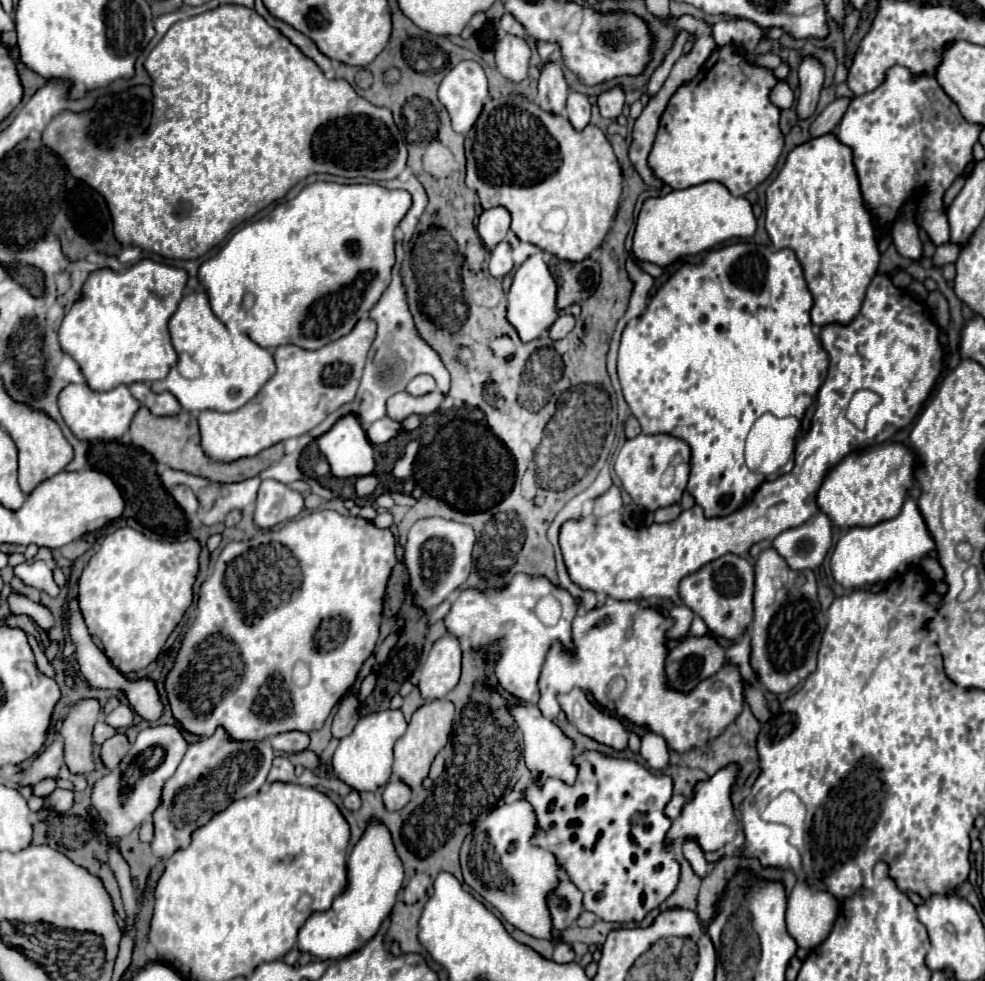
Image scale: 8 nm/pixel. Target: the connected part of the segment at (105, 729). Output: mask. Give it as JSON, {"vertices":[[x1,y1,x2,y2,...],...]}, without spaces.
{"vertices":[[98,722,94,726,94,742,96,742,96,744,102,744,104,740,112,738,112,736,114,736,114,732,116,732,116,730,114,730,114,728,110,728,110,726,105,722]]}

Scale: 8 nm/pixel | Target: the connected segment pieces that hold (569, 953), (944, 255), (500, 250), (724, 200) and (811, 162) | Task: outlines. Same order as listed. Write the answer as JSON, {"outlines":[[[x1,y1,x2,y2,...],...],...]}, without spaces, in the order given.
{"outlines":[[[556,944,552,960,554,960,554,962,558,962,558,964,572,962,572,960,574,960,574,950,570,948,570,944]],[[952,242,942,244,942,246,938,246,936,254,932,256,932,264,934,264,936,268,942,268,942,266,946,266,946,264,956,262,958,254,960,254,960,250,958,250,958,246,956,246,956,244,952,244]],[[500,242,494,250,492,250,492,258,490,258,490,274,494,278,504,278,510,270,512,270,514,262,512,262,512,248,508,242]],[[704,182,686,190,674,190,660,198,648,198,638,214,632,252,638,260,666,266,680,256,694,256,730,238,750,238,756,232,756,218,746,198,732,196,718,182]],[[834,134,808,140,788,154,784,168,766,190,766,232,774,248,794,250,802,266,808,290,814,298,812,322,820,328,828,326,830,322,850,324,856,318,866,288,878,270,880,252,874,238,870,214,862,200,858,176,852,166,852,150,844,146]]]}

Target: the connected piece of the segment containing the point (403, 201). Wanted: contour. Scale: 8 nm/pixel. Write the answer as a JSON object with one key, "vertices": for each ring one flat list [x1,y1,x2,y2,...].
{"vertices":[[314,182,302,188,302,192,284,202,278,204,268,216,242,226,226,244,224,248,212,256,210,260,202,262,202,266,198,268,198,280,204,286,212,312,224,322,224,326,230,332,244,332,246,336,250,336,256,344,260,344,262,348,276,348,282,344,294,344,298,348,304,350,318,350,342,336,346,336,360,318,366,318,368,312,372,310,372,306,378,302,378,298,382,296,382,292,386,290,386,286,390,284,390,272,392,266,396,262,394,256,394,230,396,226,402,222,402,218,406,216,406,212,412,206,412,196,406,190,386,190,378,184,336,184,336,182]]}

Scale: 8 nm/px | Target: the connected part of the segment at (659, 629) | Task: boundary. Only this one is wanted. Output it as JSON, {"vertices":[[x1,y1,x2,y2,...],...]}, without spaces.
{"vertices":[[610,600,600,608,582,612,572,622,572,640,576,650,568,654,558,642,546,656,540,674,540,702,542,716,554,720,560,714,556,694,570,692,572,688,590,690,598,702,606,696,608,684,622,676,626,690,620,706,614,708,618,716,628,718,638,726,648,726,652,732,666,738,676,752,686,752,708,740,714,740,744,706,744,682,736,666,724,664,718,674,700,682,690,694,666,690,664,660,666,660,666,630,672,626,670,618,664,618,652,608,640,610,636,602]]}

